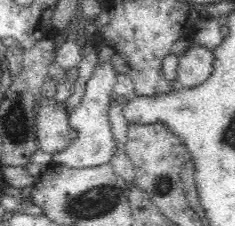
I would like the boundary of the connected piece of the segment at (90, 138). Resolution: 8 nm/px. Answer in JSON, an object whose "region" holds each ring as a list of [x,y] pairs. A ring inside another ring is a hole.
{"region":[[[97,63],[93,74],[86,82],[84,96],[76,108],[69,115],[70,127],[78,132],[78,137],[72,140],[69,147],[61,153],[51,157],[51,162],[62,164],[73,169],[85,169],[109,164],[112,155],[116,153],[116,144],[108,119],[108,107],[114,100],[111,95],[117,71],[109,63]]]}

